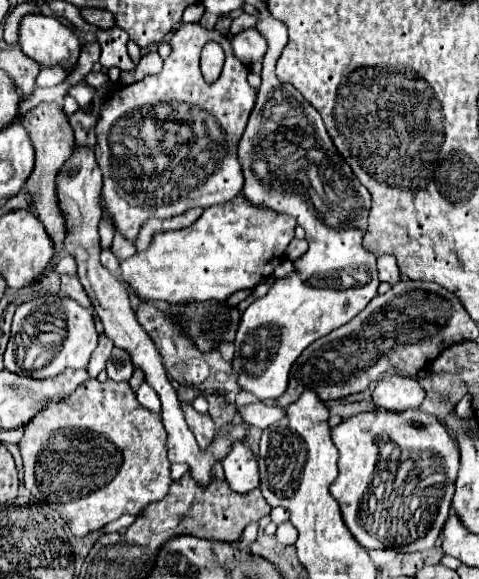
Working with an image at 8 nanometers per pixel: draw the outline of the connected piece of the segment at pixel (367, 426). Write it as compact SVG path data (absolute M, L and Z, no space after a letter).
M368 410L342 420L332 428L332 442L340 450L338 478L330 484L330 494L342 510L344 524L352 536L366 548L394 548L398 552L416 552L432 548L448 520L454 480L460 468L460 450L440 420L422 410Z

